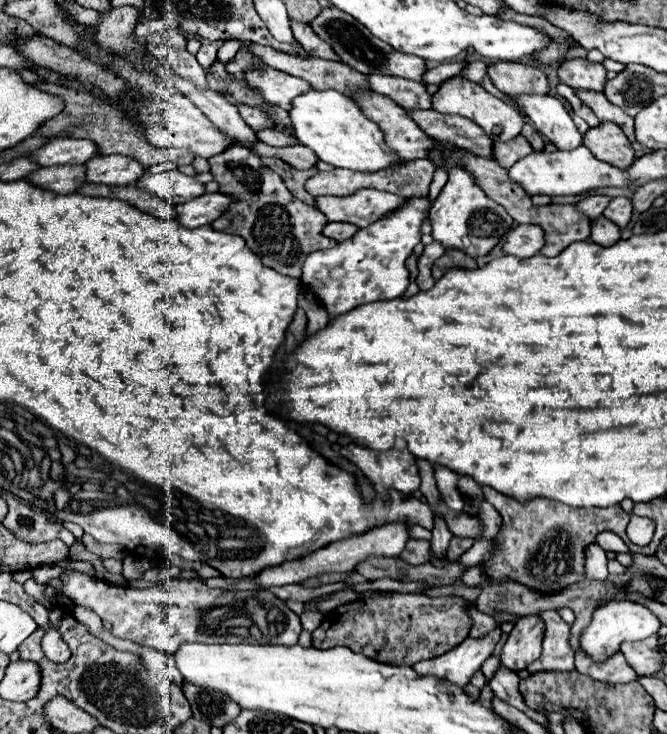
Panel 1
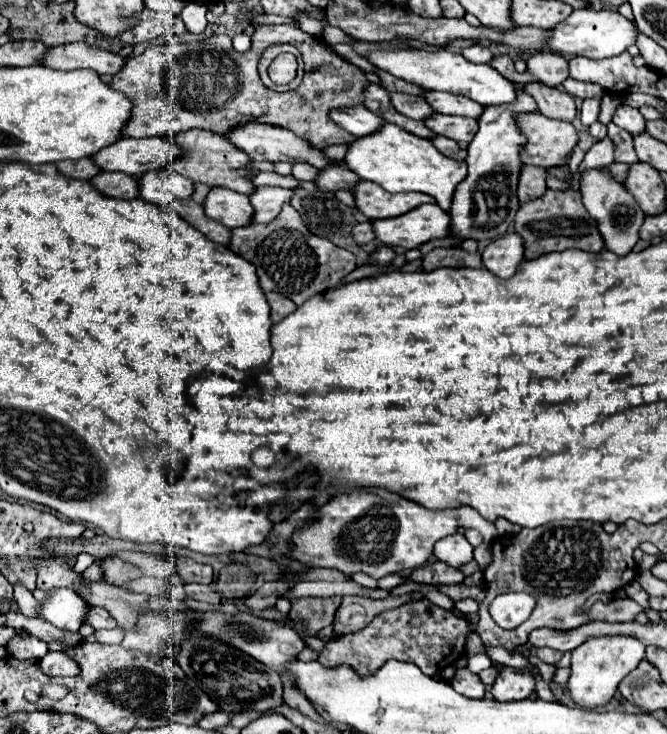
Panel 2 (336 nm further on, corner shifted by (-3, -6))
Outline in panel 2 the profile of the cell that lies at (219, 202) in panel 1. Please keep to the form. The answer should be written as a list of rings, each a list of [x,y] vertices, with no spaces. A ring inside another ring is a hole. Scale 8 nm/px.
[[[262,186],[258,188],[252,196],[250,202],[254,206],[254,222],[256,224],[268,224],[272,222],[284,204],[292,200],[294,192],[284,190],[284,188],[272,188],[272,186]]]

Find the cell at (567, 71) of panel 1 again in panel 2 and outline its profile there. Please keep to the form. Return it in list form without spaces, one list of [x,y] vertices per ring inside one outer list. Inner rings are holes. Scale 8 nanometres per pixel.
[[[626,104],[618,106],[612,122],[614,122],[616,126],[628,130],[632,136],[638,136],[638,134],[646,132],[646,120],[644,120],[644,116],[642,116],[636,108],[626,106]]]

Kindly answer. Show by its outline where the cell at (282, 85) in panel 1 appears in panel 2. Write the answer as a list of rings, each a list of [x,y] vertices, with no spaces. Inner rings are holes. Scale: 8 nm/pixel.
[[[356,106],[356,108],[340,108],[340,110],[332,110],[330,118],[342,126],[344,130],[348,130],[354,136],[368,136],[374,134],[376,130],[380,130],[380,126],[384,126],[384,118],[372,114],[368,108],[364,106]]]

